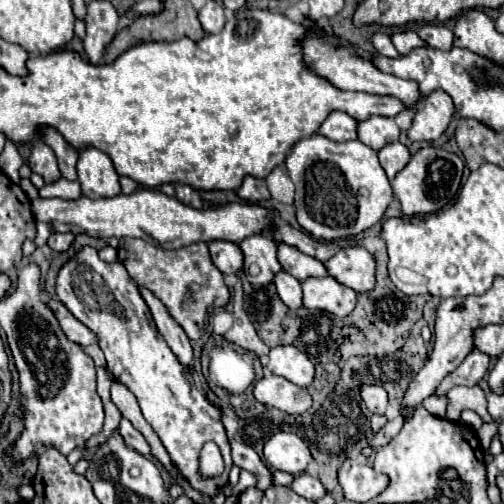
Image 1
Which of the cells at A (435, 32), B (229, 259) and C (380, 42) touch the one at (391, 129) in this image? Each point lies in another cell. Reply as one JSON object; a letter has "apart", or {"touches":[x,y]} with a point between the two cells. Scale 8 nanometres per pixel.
{"A":"apart","B":"apart","C":"apart"}

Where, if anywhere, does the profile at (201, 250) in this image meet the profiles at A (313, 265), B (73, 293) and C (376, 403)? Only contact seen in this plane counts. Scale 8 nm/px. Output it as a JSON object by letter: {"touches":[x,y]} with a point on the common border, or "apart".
{"A":"apart","B":{"touches":[128,272]},"C":"apart"}

